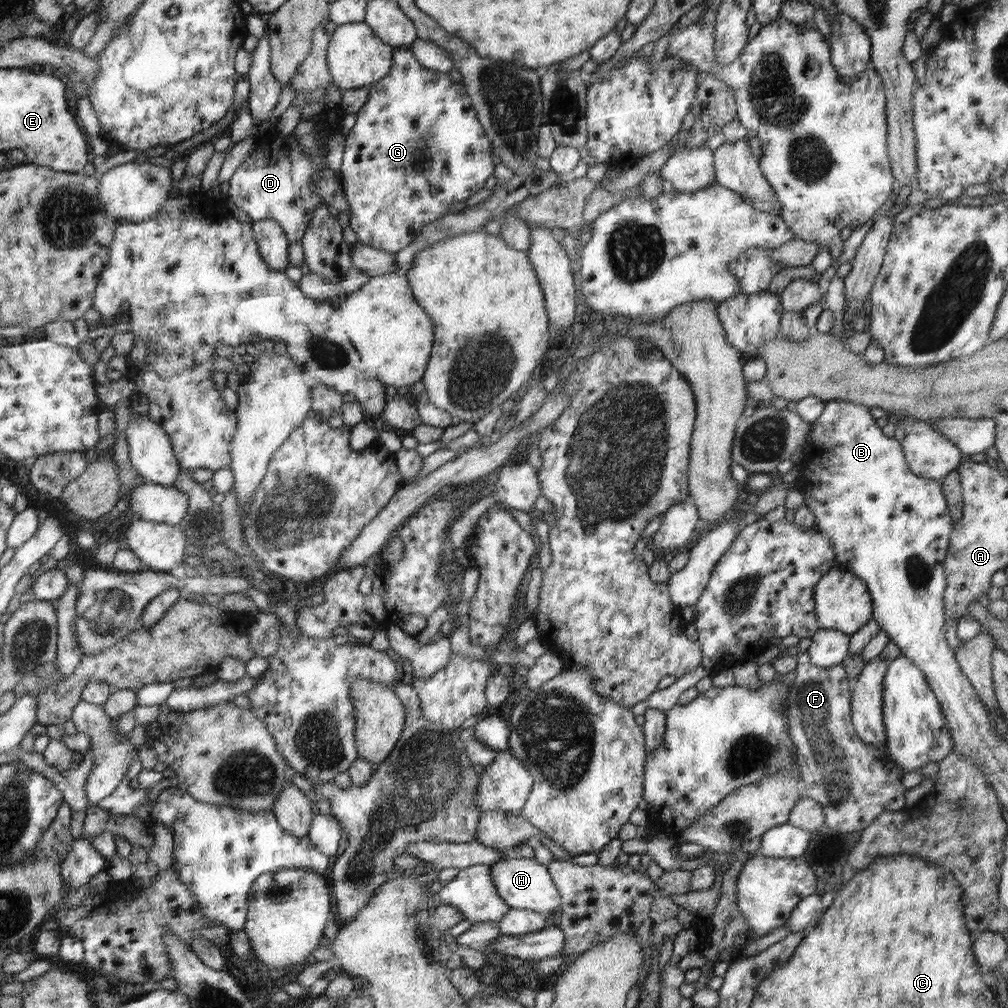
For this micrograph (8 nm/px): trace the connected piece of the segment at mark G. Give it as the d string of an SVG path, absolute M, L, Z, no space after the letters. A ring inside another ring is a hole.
M408 48L394 49L392 58L394 58L394 62L391 66L391 72L380 81L374 82L374 84L367 87L368 101L363 108L356 112L356 123L345 135L343 161L337 172L340 176L344 198L346 198L351 211L349 216L350 227L358 236L358 242L375 247L377 250L397 254L400 250L406 249L411 245L416 236L432 221L446 216L450 212L449 208L453 202L466 201L470 194L478 192L484 186L484 182L494 174L494 158L492 158L492 142L486 138L487 134L484 134L479 117L472 106L471 96L467 92L467 87L461 82L457 83L449 74L425 67Z

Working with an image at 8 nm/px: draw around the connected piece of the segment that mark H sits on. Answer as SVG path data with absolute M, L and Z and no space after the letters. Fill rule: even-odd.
M510 855L501 858L492 865L492 882L504 898L508 906L518 910L532 910L542 915L558 912L562 908L562 895L551 877L545 864L540 864L535 858L523 858Z

